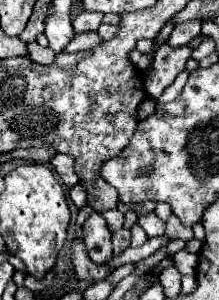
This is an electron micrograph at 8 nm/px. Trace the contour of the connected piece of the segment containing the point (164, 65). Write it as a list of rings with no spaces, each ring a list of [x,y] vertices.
[[[166,43],[156,46],[154,53],[154,71],[146,77],[144,89],[150,97],[158,99],[162,91],[174,83],[176,75],[186,69],[186,61],[192,53],[192,47],[186,45],[182,49],[172,49]]]

